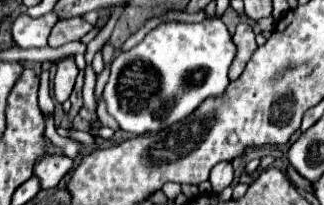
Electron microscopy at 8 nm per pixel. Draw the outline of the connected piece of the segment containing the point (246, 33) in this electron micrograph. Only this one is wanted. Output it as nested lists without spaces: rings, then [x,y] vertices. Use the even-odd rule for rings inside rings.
[[[240,23],[232,37],[234,37],[234,45],[236,45],[236,57],[230,65],[230,79],[234,81],[240,77],[246,63],[250,61],[252,53],[256,51],[256,39],[254,39],[254,31],[248,23]]]

